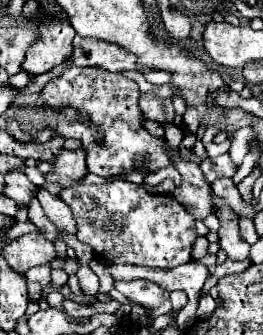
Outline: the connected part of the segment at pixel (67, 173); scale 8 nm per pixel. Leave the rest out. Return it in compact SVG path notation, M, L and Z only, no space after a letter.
M62 149L56 163L54 163L54 173L46 175L48 183L58 183L62 187L72 187L80 183L80 179L88 173L86 167L86 153L84 149L78 151L66 151Z

